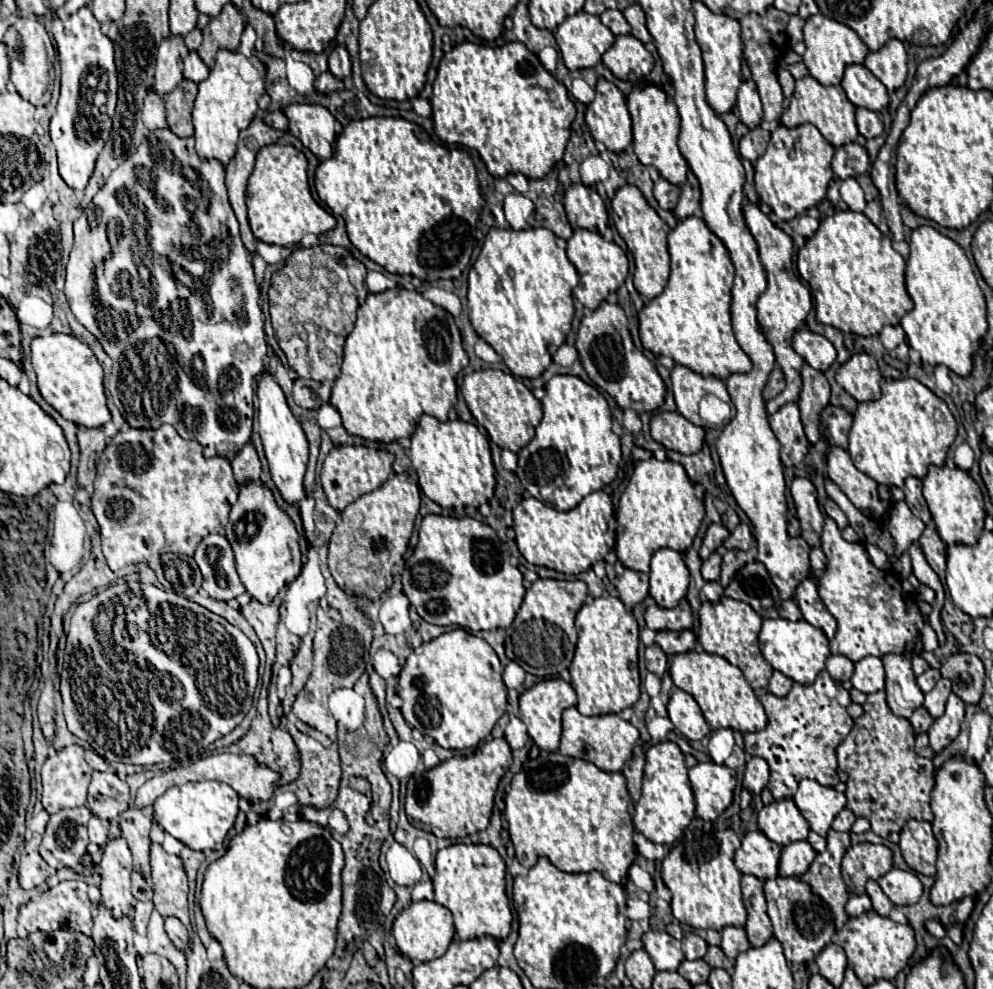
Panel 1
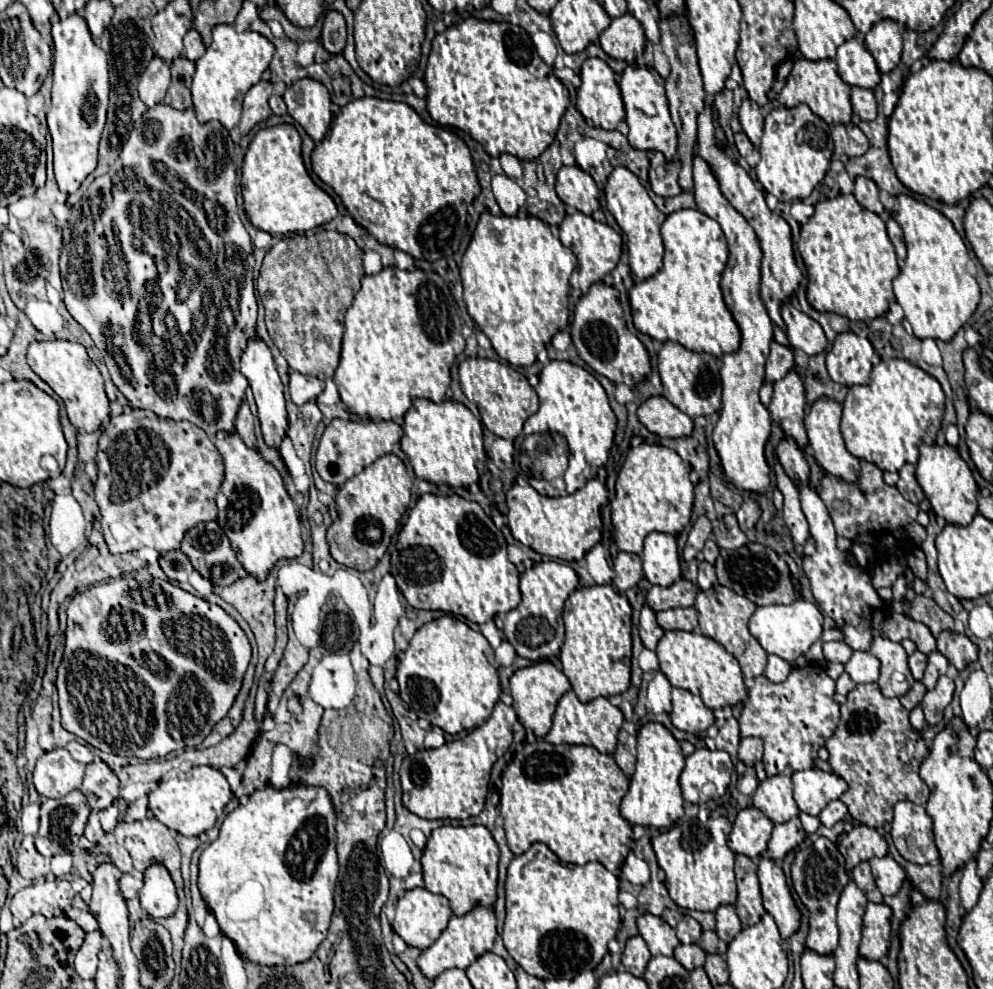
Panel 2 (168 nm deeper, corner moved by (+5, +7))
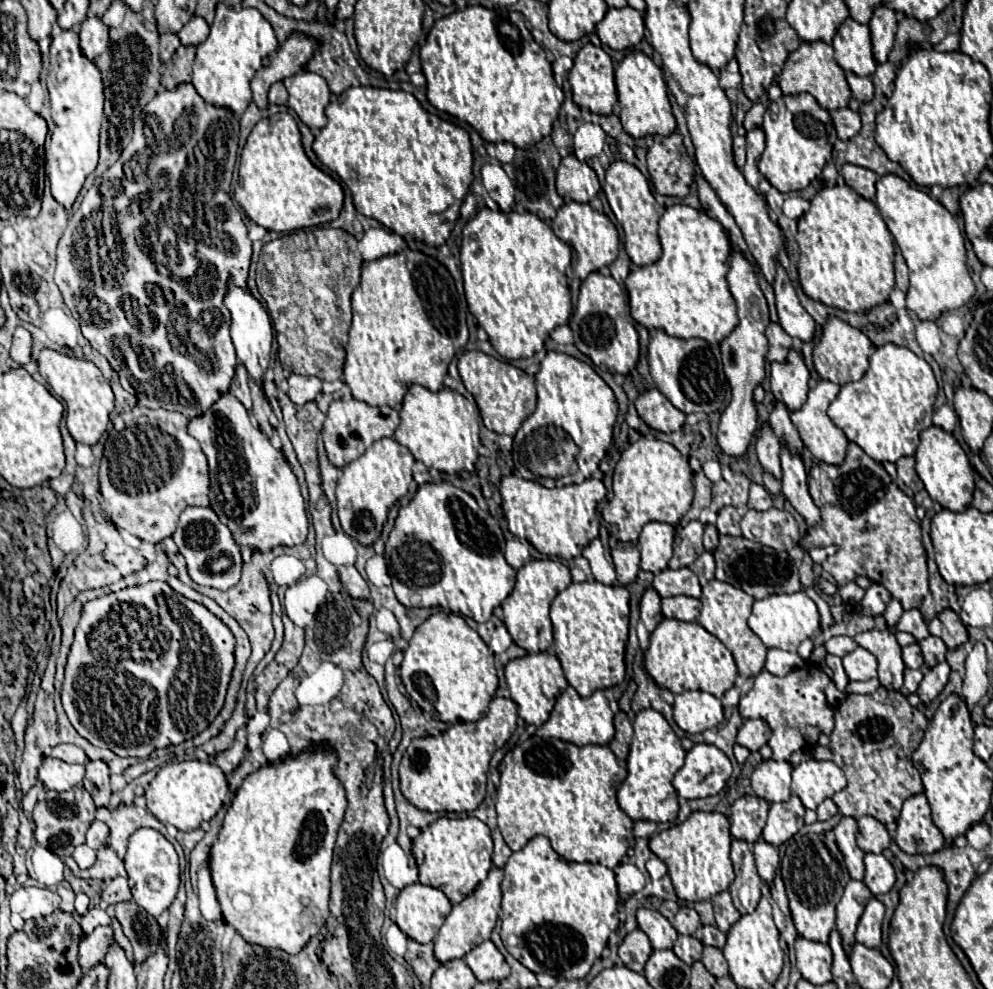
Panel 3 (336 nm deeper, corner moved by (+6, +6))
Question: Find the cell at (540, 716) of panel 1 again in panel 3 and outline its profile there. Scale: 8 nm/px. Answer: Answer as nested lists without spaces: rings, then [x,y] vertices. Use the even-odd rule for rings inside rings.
[[[528,653],[520,659],[510,661],[506,665],[504,673],[506,673],[506,683],[510,689],[512,701],[518,705],[518,715],[530,725],[536,725],[536,727],[544,725],[548,721],[548,715],[550,715],[556,699],[568,687],[568,681],[562,673],[558,657],[554,657],[550,653]]]

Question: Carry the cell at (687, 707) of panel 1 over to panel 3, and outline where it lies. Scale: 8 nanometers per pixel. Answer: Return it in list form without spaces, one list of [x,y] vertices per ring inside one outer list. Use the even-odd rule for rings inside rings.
[[[684,691],[674,695],[674,721],[686,733],[714,729],[724,719],[720,699],[702,691]]]

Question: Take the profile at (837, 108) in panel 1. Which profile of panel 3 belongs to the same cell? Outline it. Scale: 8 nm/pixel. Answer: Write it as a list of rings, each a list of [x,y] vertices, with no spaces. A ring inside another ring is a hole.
[[[822,41],[816,43],[802,43],[786,61],[780,81],[780,89],[784,95],[800,95],[810,93],[826,111],[836,111],[848,107],[850,101],[850,87],[846,83],[844,71],[834,59],[834,49]]]

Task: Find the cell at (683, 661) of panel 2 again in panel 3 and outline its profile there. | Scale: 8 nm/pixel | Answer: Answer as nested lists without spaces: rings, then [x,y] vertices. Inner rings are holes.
[[[662,619],[654,633],[650,635],[650,647],[644,655],[646,671],[656,681],[656,685],[672,691],[682,693],[684,689],[698,689],[718,699],[734,687],[738,669],[732,659],[732,653],[704,627],[698,623],[684,623],[678,619]]]

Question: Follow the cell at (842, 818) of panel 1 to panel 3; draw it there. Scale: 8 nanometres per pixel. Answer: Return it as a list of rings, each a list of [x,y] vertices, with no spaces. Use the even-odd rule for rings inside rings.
[[[824,799],[818,805],[816,813],[818,813],[818,821],[828,821],[828,819],[832,819],[838,813],[838,807],[836,807],[836,803],[832,799]]]

